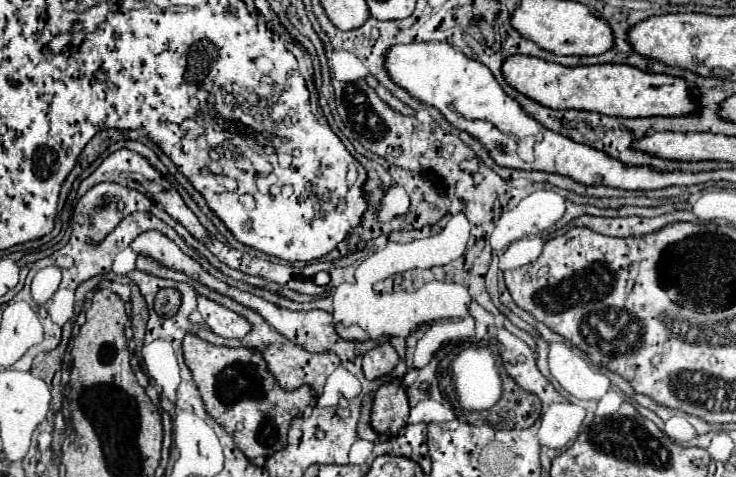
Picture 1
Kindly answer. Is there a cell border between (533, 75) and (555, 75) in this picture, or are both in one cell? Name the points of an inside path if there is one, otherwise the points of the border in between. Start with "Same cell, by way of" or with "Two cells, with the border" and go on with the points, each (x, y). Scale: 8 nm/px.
Same cell, by way of (544, 77)

